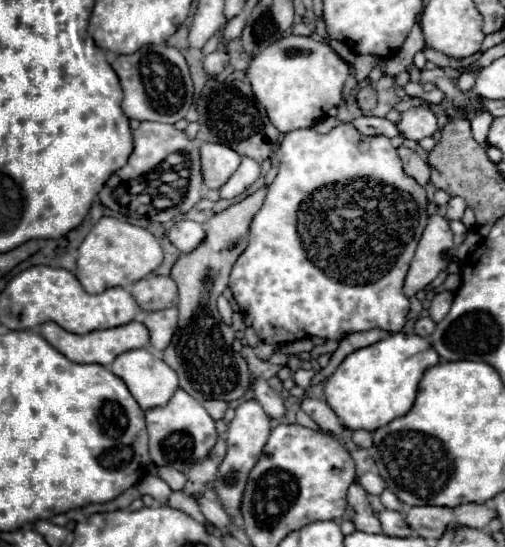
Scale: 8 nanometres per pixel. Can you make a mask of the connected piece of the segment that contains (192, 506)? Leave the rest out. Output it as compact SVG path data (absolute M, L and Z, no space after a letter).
M174 492L174 494L172 494L172 498L170 498L170 506L172 506L172 508L178 508L178 510L182 510L182 512L186 512L188 516L192 516L192 518L194 518L194 520L198 520L198 522L202 522L204 526L210 526L210 524L206 522L206 518L202 516L202 512L200 512L200 508L198 508L196 500L194 500L190 494Z

